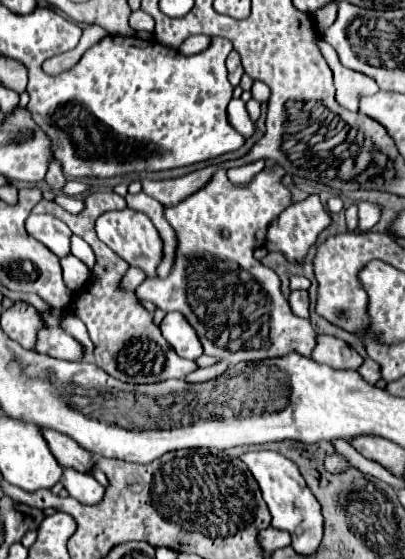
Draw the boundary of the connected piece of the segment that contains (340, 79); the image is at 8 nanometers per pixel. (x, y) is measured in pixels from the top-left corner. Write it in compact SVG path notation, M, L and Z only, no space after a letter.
M321 41L319 51L323 51L327 65L331 65L333 81L335 81L335 99L341 107L349 111L357 111L359 97L367 97L379 91L377 83L371 77L343 67L337 59L337 51L329 43Z

